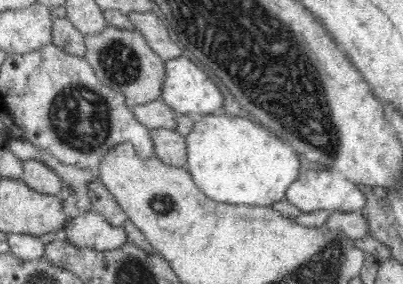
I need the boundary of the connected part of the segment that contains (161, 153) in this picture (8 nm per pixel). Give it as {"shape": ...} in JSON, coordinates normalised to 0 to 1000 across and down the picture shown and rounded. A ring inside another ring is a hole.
{"shape":[[[375,458],[375,500],[385,553],[404,574],[439,588],[464,592],[464,514],[459,482],[434,458]]]}

